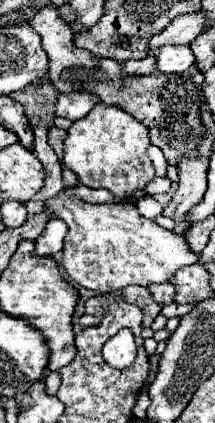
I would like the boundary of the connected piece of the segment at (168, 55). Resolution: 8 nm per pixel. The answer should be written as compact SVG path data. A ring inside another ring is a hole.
M161 46L153 52L153 56L157 60L157 70L163 74L181 74L195 62L189 46Z

